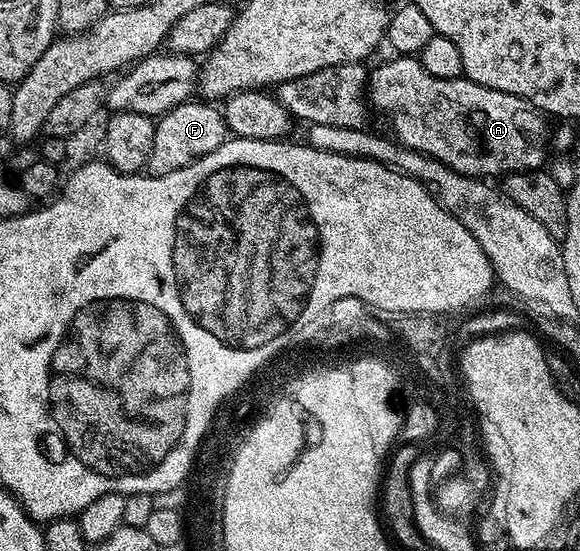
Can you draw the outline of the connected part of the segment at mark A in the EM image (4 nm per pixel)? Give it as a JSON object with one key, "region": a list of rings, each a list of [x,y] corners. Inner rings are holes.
{"region":[[[397,54],[392,58],[368,73],[367,96],[372,107],[385,115],[394,140],[451,166],[451,170],[464,176],[504,178],[510,172],[535,172],[546,167],[545,155],[551,152],[551,124],[534,104],[464,78],[435,78],[423,70],[420,59],[413,54]]]}

